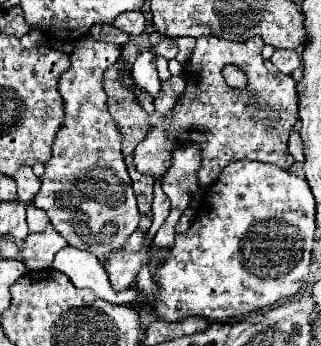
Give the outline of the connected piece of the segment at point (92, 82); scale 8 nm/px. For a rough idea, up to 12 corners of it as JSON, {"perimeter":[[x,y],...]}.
{"perimeter":[[85,35],[59,79],[65,121],[33,199],[101,265],[139,227],[103,73]]}

